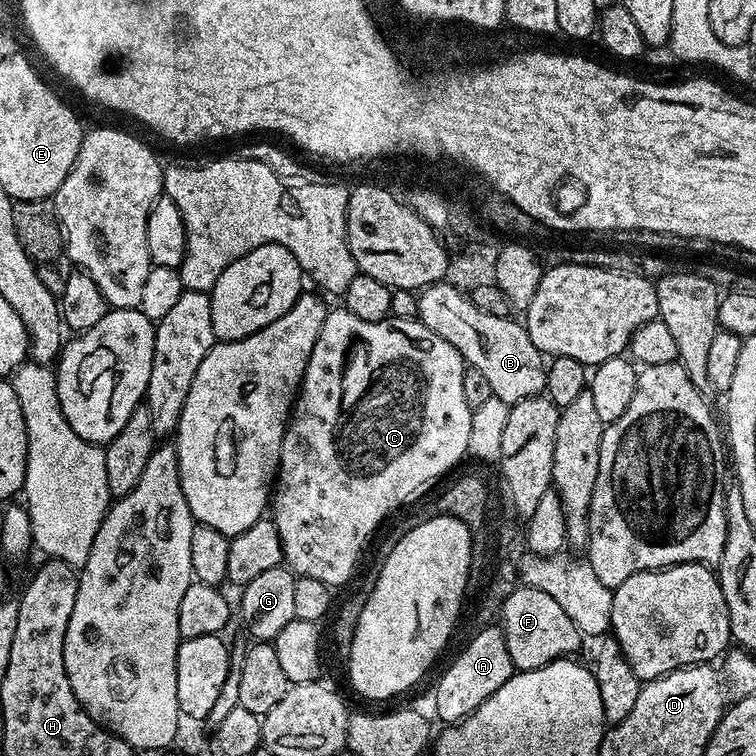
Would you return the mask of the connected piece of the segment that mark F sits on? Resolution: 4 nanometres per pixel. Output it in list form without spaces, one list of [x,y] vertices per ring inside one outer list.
[[[517,586],[504,600],[504,607],[498,613],[499,623],[504,630],[506,650],[510,650],[513,669],[529,672],[542,666],[563,660],[569,654],[576,654],[582,635],[575,622],[558,606],[549,594],[537,588]]]

